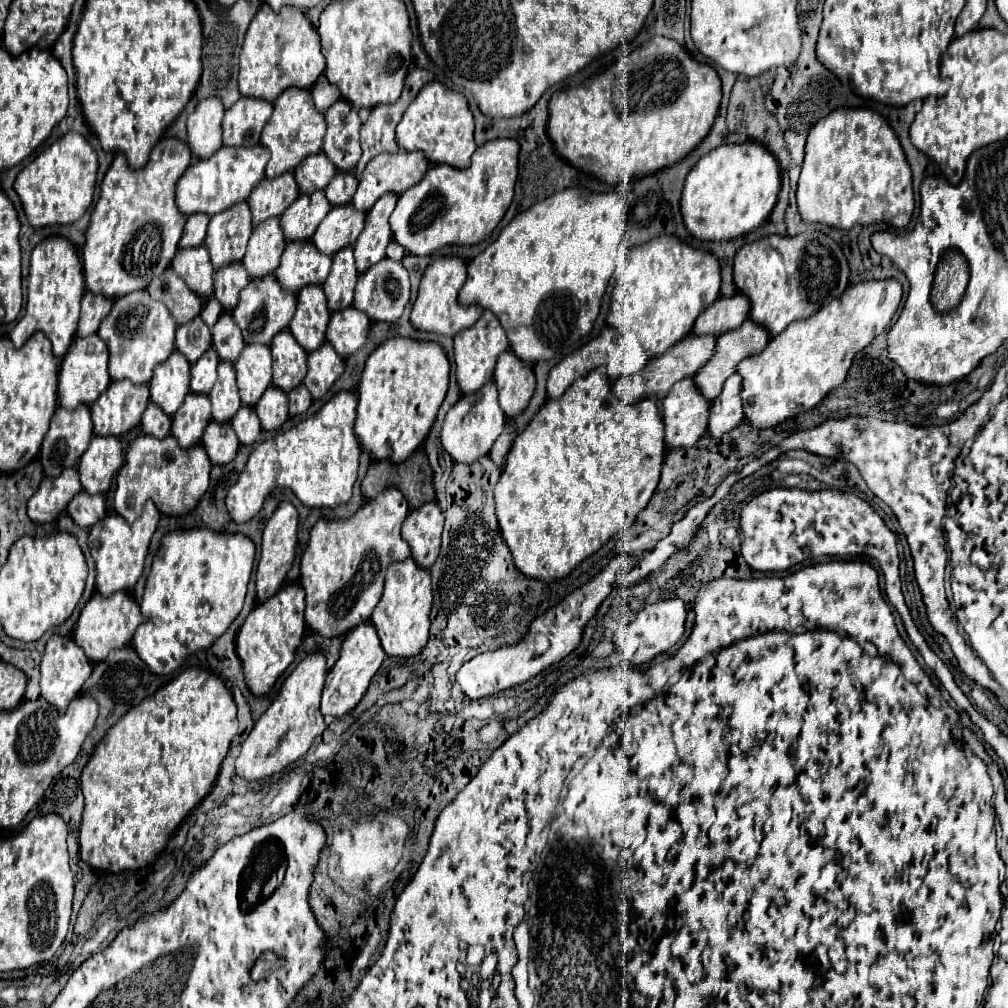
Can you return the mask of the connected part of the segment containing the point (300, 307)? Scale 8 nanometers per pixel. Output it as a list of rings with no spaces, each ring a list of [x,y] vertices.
[[[309,284],[297,294],[297,310],[289,324],[293,338],[307,350],[317,350],[325,340],[327,322],[331,312],[327,308],[327,300],[323,288],[319,284]]]

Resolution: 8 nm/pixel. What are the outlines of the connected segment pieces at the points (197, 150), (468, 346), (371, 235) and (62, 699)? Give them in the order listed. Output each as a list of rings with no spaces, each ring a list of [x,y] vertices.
[[[205,98],[197,104],[195,112],[187,120],[187,144],[193,154],[199,158],[209,158],[215,150],[223,146],[221,142],[221,122],[225,116],[225,106],[221,106],[221,98]]]
[[[485,310],[481,314],[481,318],[475,322],[475,326],[457,332],[455,334],[455,364],[457,364],[457,384],[459,384],[461,392],[463,394],[475,392],[485,382],[489,382],[493,378],[497,356],[507,348],[509,348],[509,342],[507,342],[505,330],[503,330],[499,318],[489,310]]]
[[[393,192],[383,194],[377,204],[369,210],[365,230],[357,238],[353,250],[355,250],[355,262],[357,270],[365,272],[373,264],[385,258],[385,248],[391,242],[391,226],[389,226],[389,216],[397,206],[397,196]]]
[[[53,634],[47,640],[43,658],[41,658],[41,698],[45,698],[49,704],[53,704],[59,710],[65,710],[69,702],[81,692],[83,682],[89,678],[93,666],[89,658],[85,658],[85,652],[77,642],[73,642],[71,636],[59,636]]]

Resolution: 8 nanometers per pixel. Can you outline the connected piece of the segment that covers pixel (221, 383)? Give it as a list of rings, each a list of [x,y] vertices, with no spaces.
[[[219,362],[217,384],[209,392],[209,400],[213,406],[213,420],[217,422],[229,422],[241,408],[239,388],[235,384],[235,370],[231,362]]]

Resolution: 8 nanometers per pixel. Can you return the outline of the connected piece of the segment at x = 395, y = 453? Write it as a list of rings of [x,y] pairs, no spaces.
[[[391,338],[377,346],[373,354],[367,358],[361,382],[357,388],[359,394],[359,406],[357,406],[357,420],[355,420],[355,432],[361,442],[361,446],[371,452],[377,460],[389,460],[389,462],[403,462],[411,456],[411,452],[427,438],[437,410],[447,394],[449,388],[449,372],[451,364],[447,360],[447,354],[443,346],[437,342],[421,342],[411,338]]]

